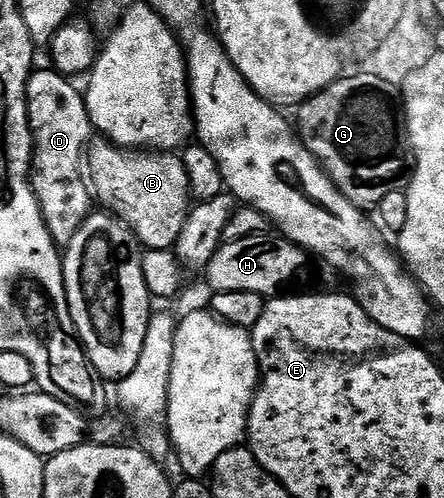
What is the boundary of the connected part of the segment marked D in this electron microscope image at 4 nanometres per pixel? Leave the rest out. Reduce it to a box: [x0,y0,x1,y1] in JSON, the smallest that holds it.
[26,68,94,247]

